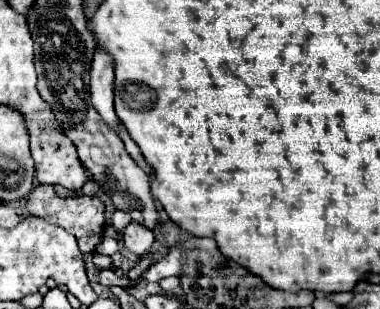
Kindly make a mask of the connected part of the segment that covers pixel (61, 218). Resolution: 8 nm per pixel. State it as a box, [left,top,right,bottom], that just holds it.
[27,185,105,253]

